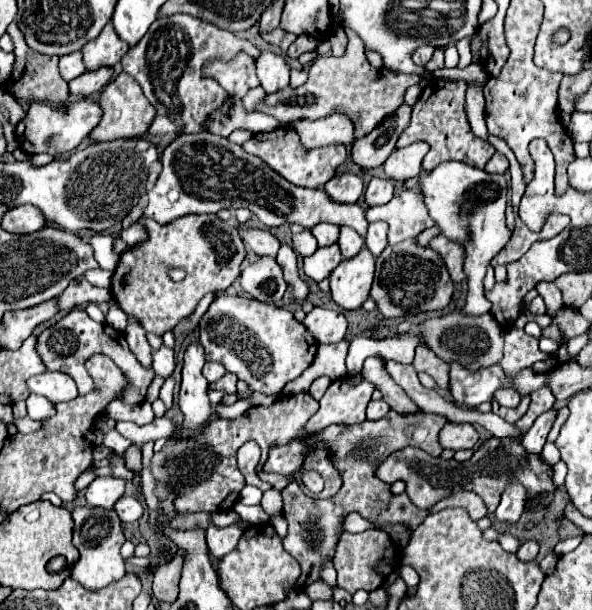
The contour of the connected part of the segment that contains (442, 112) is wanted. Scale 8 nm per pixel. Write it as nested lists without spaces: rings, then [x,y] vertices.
[[[432,78],[424,86],[422,98],[412,108],[412,120],[406,126],[406,130],[400,134],[396,148],[408,146],[418,140],[426,140],[430,144],[430,152],[426,154],[424,166],[422,166],[426,172],[432,172],[440,162],[448,162],[448,160],[458,160],[474,168],[484,168],[496,150],[490,142],[484,142],[472,132],[466,112],[464,112],[464,94],[466,94],[466,82]]]

